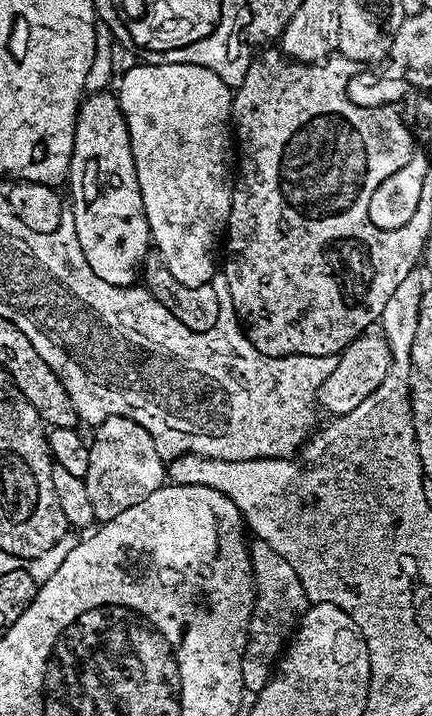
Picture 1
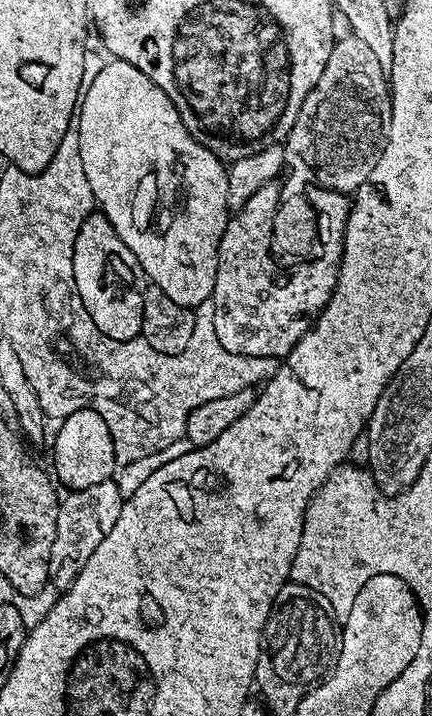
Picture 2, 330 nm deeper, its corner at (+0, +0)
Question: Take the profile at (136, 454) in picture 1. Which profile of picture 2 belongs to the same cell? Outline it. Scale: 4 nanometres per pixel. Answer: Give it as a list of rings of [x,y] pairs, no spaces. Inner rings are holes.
[[[115,479],[98,482],[98,486],[86,486],[67,493],[60,502],[58,510],[58,530],[54,534],[54,546],[50,550],[50,566],[48,578],[57,590],[71,588],[74,578],[90,562],[90,554],[98,550],[98,542],[114,530],[114,522],[118,522],[118,514],[122,510],[125,499],[119,493]]]

